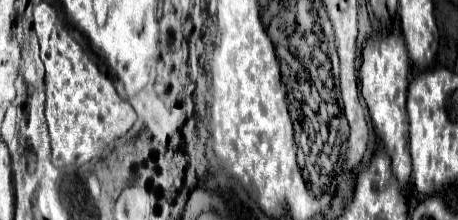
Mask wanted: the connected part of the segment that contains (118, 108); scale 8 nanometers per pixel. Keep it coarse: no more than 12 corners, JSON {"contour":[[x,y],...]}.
{"contour":[[63,26],[41,42],[53,166],[129,132],[119,98]]}

